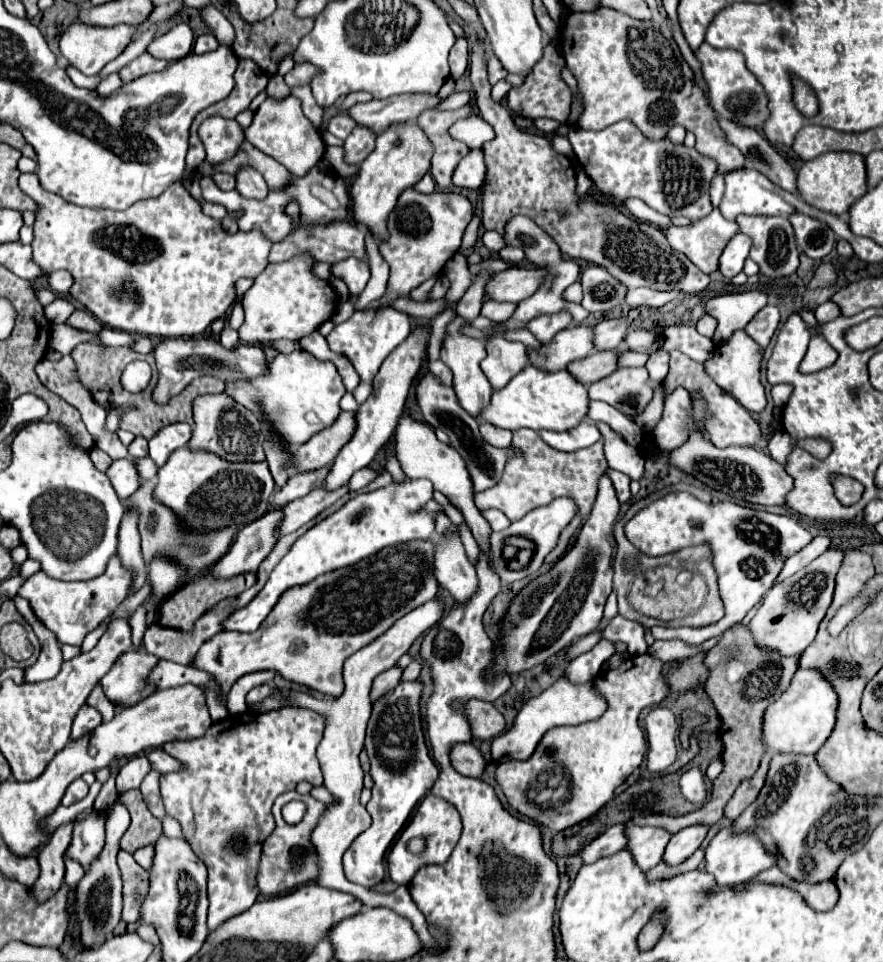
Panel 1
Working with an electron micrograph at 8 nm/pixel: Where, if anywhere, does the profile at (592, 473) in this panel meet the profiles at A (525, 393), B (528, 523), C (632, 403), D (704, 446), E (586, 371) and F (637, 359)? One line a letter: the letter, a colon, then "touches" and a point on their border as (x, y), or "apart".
A: touches (525, 427)
B: touches (562, 528)
C: apart
D: apart
E: apart
F: apart

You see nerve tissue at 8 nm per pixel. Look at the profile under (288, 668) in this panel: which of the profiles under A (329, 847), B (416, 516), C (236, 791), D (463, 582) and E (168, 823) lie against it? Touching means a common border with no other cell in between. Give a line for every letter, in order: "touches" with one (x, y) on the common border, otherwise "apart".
A: touches (372, 642)
B: touches (316, 578)
C: touches (222, 719)
D: touches (433, 564)
E: apart

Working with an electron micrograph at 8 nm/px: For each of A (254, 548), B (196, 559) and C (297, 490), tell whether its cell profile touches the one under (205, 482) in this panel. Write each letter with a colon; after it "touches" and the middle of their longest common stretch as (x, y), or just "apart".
A: touches (254, 520)
B: touches (179, 518)
C: touches (269, 499)

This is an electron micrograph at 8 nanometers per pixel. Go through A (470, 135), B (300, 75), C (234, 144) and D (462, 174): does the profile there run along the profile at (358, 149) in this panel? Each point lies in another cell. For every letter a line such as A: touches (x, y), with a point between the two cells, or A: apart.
A: apart
B: apart
C: apart
D: apart

